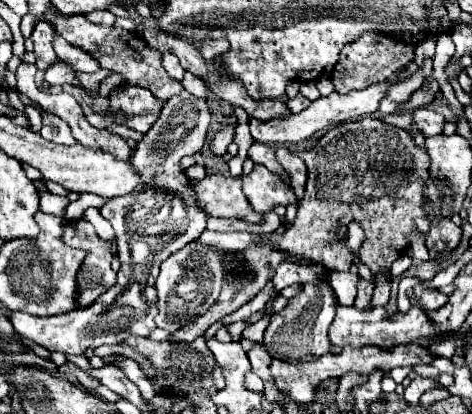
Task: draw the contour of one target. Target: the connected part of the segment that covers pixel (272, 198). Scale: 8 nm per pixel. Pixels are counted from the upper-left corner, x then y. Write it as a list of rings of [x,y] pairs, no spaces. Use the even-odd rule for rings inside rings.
[[[255,165],[253,173],[243,177],[243,193],[257,213],[267,213],[275,205],[295,203],[295,193],[267,167]]]

